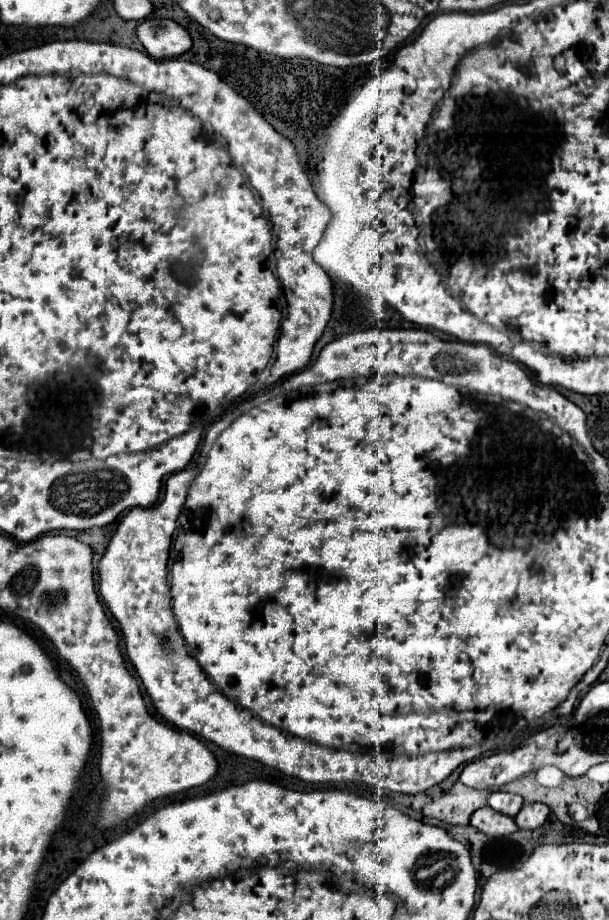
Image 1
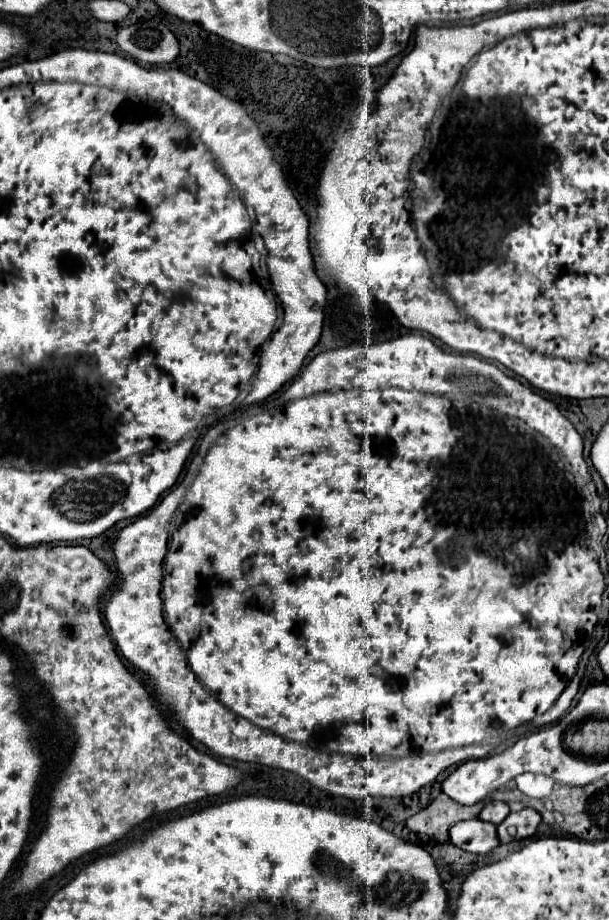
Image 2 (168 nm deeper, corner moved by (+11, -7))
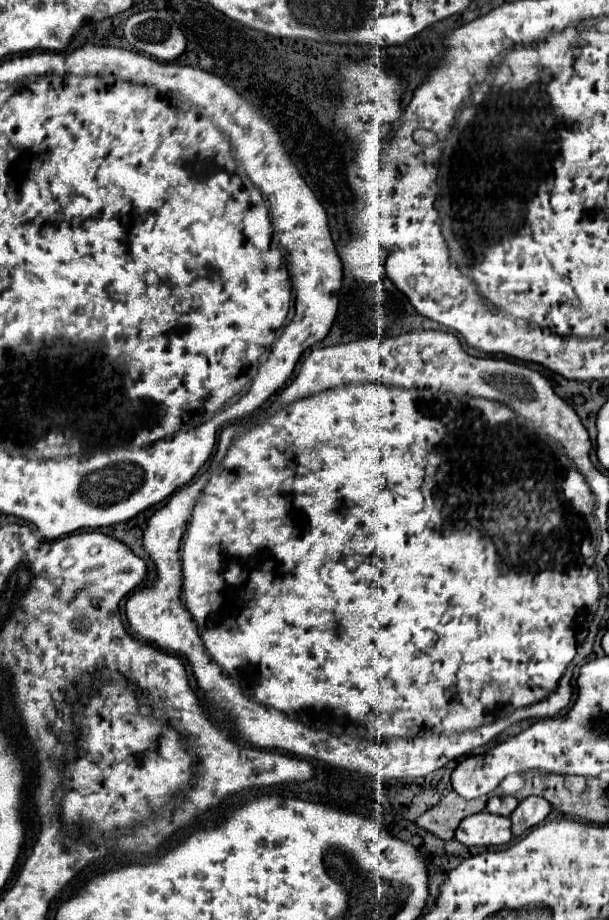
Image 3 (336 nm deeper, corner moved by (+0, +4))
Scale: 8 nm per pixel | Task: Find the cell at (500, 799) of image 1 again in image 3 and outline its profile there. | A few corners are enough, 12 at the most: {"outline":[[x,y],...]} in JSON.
{"outline":[[490,797],[486,811],[508,817],[516,809],[514,797]]}

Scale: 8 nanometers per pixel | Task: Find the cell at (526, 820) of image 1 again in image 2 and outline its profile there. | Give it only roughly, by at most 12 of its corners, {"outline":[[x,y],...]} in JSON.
{"outline":[[511,812],[497,826],[501,844],[533,836],[541,814]]}

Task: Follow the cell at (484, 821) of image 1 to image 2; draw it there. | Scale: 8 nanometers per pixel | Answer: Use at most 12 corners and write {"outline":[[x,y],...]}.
{"outline":[[479,818],[457,822],[449,840],[487,854],[499,846],[497,826]]}

